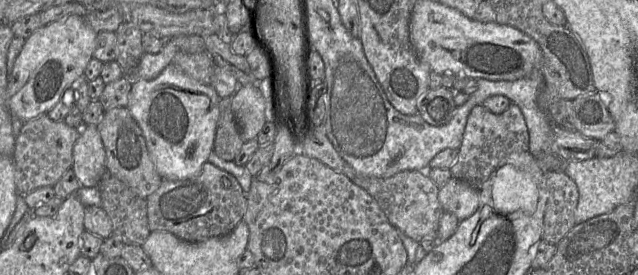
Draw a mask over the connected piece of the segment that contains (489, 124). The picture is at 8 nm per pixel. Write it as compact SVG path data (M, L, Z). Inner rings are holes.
M511 103L501 114L493 114L482 105L475 106L467 119L458 157L449 169L452 178L480 188L510 154L529 150L529 134L524 116L518 106Z

